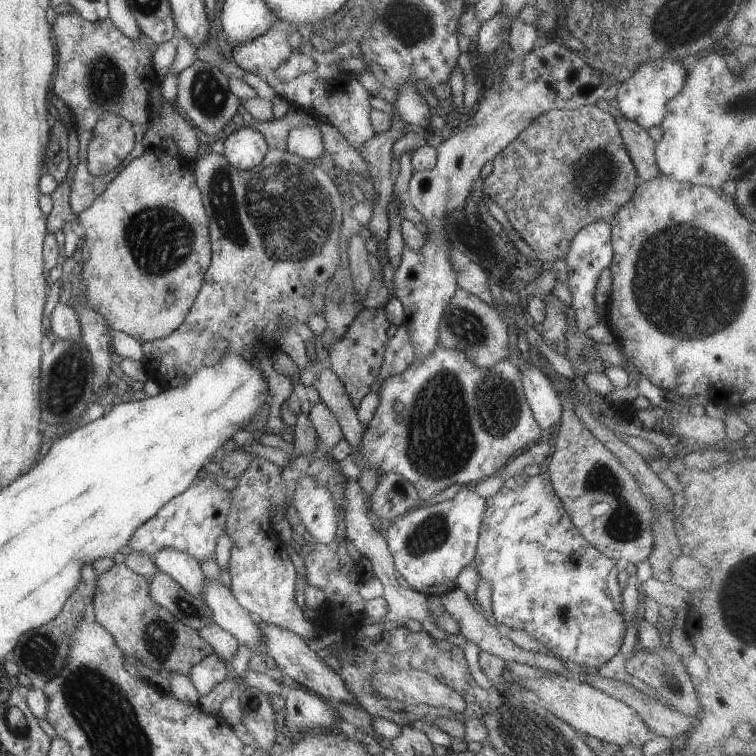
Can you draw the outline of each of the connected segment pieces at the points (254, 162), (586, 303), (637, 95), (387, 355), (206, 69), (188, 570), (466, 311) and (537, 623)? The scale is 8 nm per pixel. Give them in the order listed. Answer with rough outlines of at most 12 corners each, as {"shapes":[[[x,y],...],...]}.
{"shapes":[[[246,125],[216,147],[235,170],[258,166],[268,150]],[[609,221],[586,225],[563,258],[577,328],[604,322],[593,293],[612,260]],[[647,60],[617,87],[622,118],[659,126],[681,90],[681,62]],[[409,329],[386,341],[377,382],[399,375],[413,360]],[[195,58],[175,78],[173,106],[217,137],[240,104],[228,79]],[[163,548],[152,562],[203,600],[206,579],[193,556]],[[458,289],[439,320],[438,344],[473,366],[507,359],[507,325]],[[548,472],[485,500],[491,616],[597,670],[626,625],[615,561]]]}

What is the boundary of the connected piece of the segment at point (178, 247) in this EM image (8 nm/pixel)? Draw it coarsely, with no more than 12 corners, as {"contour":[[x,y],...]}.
{"contour":[[146,147],[87,210],[89,308],[171,334],[212,255],[194,172]]}

